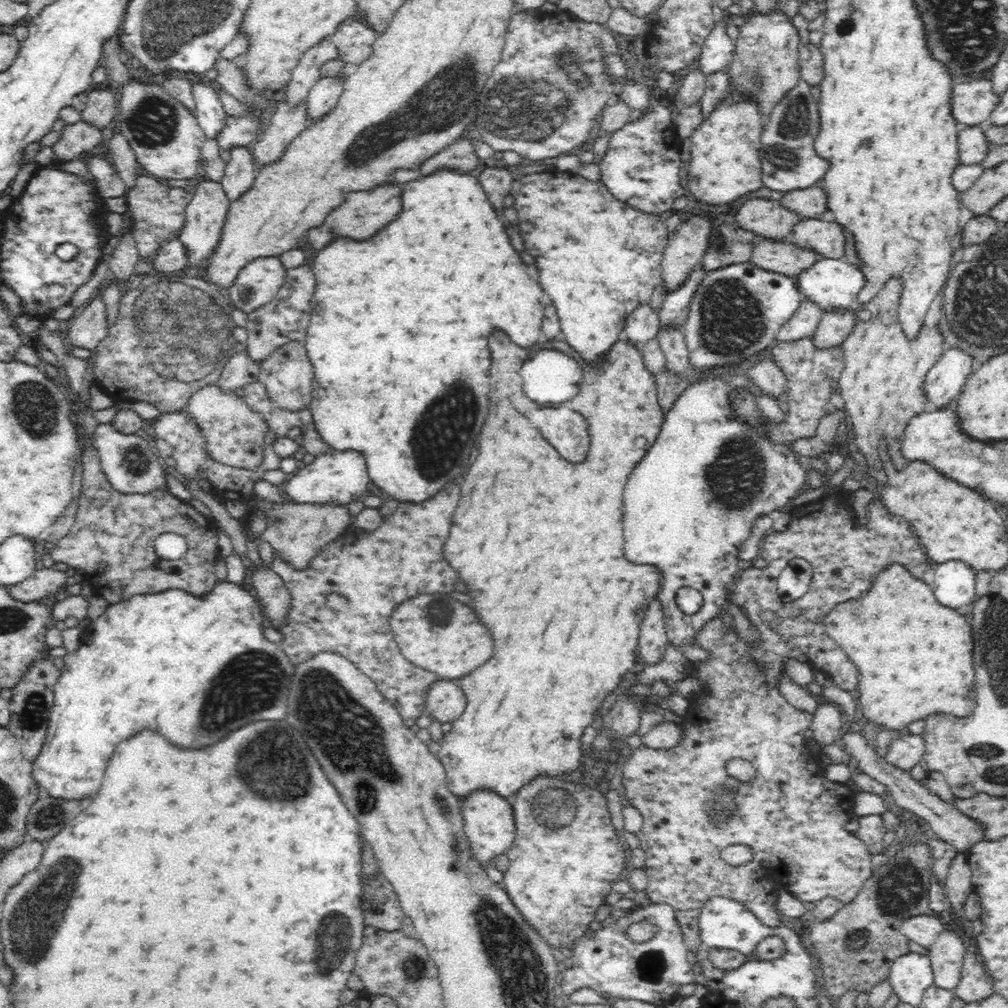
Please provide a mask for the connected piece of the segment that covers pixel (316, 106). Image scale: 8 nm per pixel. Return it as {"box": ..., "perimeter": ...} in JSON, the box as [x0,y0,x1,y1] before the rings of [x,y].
{"box":[307,77,344,123],"perimeter":[[[320,77],[307,94],[308,122],[313,123],[336,106],[342,91],[344,78]]]}

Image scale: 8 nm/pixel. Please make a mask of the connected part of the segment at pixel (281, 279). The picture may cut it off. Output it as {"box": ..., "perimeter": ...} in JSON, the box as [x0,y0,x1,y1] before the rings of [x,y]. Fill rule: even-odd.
{"box":[226,257,289,313],"perimeter":[[[278,257],[260,258],[240,270],[236,282],[226,290],[235,309],[251,313],[269,304],[285,283],[289,271]]]}

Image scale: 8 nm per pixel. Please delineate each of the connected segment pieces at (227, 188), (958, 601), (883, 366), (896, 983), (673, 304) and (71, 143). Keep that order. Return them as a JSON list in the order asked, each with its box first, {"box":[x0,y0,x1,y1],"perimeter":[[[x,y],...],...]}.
[{"box":[220,145,258,202],"perimeter":[[[250,145],[232,147],[230,159],[225,162],[224,174],[220,180],[222,189],[230,202],[240,198],[252,185],[258,174],[258,166]]]},{"box":[931,560,976,608],"perimeter":[[[949,560],[933,565],[935,576],[931,585],[936,599],[950,608],[966,606],[974,602],[976,594],[976,574],[968,563]]]},{"box":[838,277,944,470],"perimeter":[[[900,277],[889,278],[880,289],[877,296],[874,296],[866,305],[859,305],[856,308],[856,324],[853,331],[847,336],[842,345],[843,370],[838,385],[842,394],[844,410],[847,413],[847,421],[850,422],[853,438],[851,448],[862,453],[864,457],[870,458],[874,452],[874,442],[886,440],[888,456],[894,463],[896,470],[902,470],[909,460],[902,455],[900,440],[895,436],[897,432],[904,430],[911,418],[924,411],[933,411],[935,408],[928,402],[926,391],[924,391],[924,380],[928,372],[939,362],[944,352],[944,336],[938,326],[928,328],[921,326],[916,338],[908,339],[902,331],[898,320],[898,308],[902,294],[902,279]]]},{"box":[888,947,933,1007],"perimeter":[[[914,947],[910,953],[896,958],[891,965],[888,980],[900,1002],[920,1007],[925,990],[933,984],[928,955]]]},{"box":[658,267,707,330],"perimeter":[[[696,267],[690,272],[688,278],[676,289],[668,294],[662,309],[658,311],[658,330],[666,327],[680,327],[688,318],[688,310],[694,294],[704,280],[707,271],[704,268]]]},{"box":[51,120,109,163],"perimeter":[[[83,120],[76,124],[68,124],[61,130],[62,134],[58,141],[51,146],[56,153],[58,163],[65,163],[80,154],[88,155],[96,151],[102,143],[102,136],[109,131],[96,128]]]}]

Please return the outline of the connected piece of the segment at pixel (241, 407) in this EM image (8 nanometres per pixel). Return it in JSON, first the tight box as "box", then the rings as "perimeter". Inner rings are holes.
{"box":[184,383,270,470],"perimeter":[[[210,383],[190,396],[184,410],[194,419],[194,423],[198,423],[202,444],[206,447],[210,459],[248,470],[256,470],[262,464],[264,460],[262,448],[266,446],[264,438],[270,427],[266,419],[244,401],[244,397],[238,396],[235,391],[224,391],[215,383]]]}

